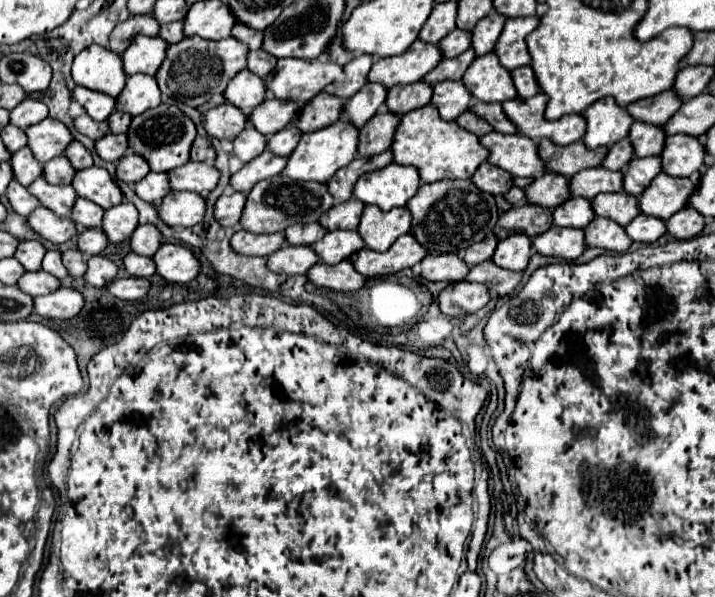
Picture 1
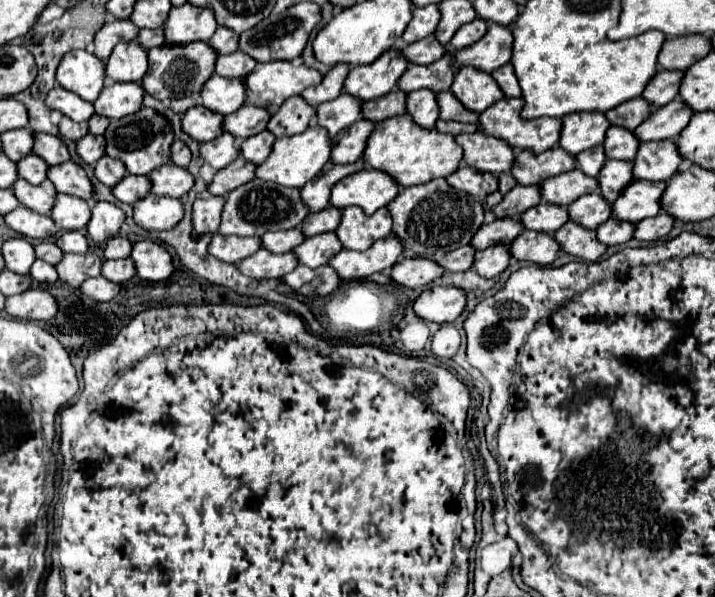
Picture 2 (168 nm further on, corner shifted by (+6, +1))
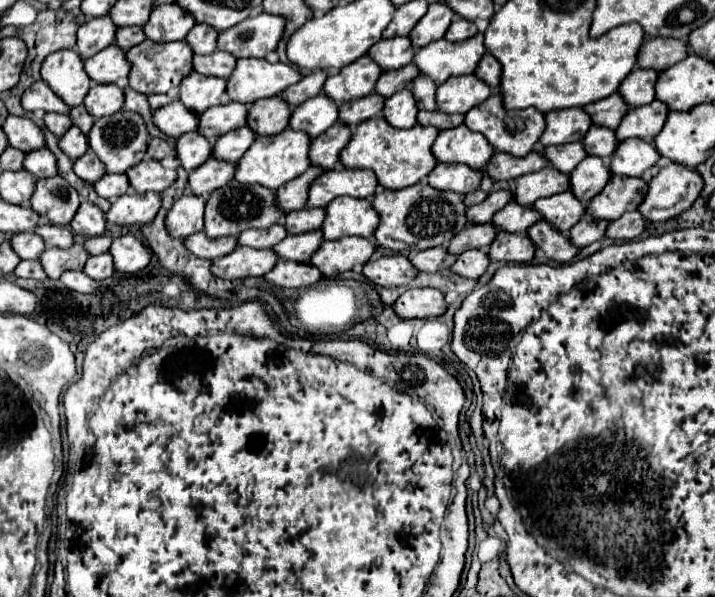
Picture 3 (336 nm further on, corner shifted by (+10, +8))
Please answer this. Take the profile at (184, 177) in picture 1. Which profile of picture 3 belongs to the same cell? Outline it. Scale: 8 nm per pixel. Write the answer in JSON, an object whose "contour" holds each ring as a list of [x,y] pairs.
{"contour":[[[143,159],[139,165],[131,167],[129,171],[125,171],[129,185],[137,191],[137,193],[147,193],[147,191],[155,191],[161,193],[165,187],[169,187],[169,183],[175,181],[177,173],[171,169],[165,169],[159,161],[155,159]]]}

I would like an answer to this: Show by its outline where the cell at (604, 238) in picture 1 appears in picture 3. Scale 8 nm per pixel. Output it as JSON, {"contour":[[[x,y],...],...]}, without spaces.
{"contour":[[[545,221],[533,223],[533,227],[527,229],[527,237],[537,249],[541,247],[545,255],[557,263],[569,263],[579,253],[577,247],[569,247],[569,239],[565,239],[563,233],[553,231],[553,227],[549,227]]]}

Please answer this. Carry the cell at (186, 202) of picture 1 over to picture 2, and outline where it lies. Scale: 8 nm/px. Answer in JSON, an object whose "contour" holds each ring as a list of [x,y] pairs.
{"contour":[[[149,194],[135,206],[135,222],[145,230],[171,230],[183,220],[183,204],[177,198]]]}

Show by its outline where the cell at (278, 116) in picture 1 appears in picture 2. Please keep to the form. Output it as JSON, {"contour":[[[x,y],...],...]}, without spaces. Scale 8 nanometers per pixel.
{"contour":[[[245,104],[245,106],[241,106],[241,110],[225,116],[223,128],[225,128],[225,132],[231,132],[239,140],[247,140],[249,136],[265,130],[271,116],[273,116],[273,112],[267,108]]]}

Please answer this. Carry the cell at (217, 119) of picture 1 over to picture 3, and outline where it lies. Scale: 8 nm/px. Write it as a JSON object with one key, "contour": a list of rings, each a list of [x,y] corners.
{"contour":[[[173,101],[153,111],[153,125],[167,137],[177,139],[183,133],[197,129],[197,117],[193,115],[193,111],[185,111],[181,103]]]}

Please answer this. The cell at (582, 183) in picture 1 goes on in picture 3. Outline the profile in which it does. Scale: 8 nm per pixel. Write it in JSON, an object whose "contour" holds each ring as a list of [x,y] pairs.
{"contour":[[[545,167],[535,173],[527,173],[515,179],[513,201],[519,205],[533,205],[541,197],[551,197],[555,193],[563,193],[569,189],[569,177],[553,171],[553,167]]]}

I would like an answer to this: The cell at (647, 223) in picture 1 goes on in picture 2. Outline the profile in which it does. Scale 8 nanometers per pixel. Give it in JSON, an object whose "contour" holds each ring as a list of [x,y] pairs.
{"contour":[[[609,218],[603,226],[597,228],[597,238],[599,242],[613,246],[613,244],[623,244],[633,238],[635,224],[631,222],[617,222],[617,218]]]}

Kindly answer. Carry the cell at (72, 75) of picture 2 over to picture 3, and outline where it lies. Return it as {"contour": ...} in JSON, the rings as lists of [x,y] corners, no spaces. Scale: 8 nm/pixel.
{"contour":[[[61,49],[49,55],[41,63],[41,79],[69,107],[81,105],[91,87],[91,79],[85,75],[81,57],[71,49]]]}

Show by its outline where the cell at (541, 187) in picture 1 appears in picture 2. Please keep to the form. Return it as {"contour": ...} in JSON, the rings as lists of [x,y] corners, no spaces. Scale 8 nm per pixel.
{"contour":[[[517,184],[515,188],[511,188],[505,194],[503,202],[497,204],[493,208],[493,212],[495,212],[497,218],[517,218],[523,212],[527,212],[529,208],[539,206],[541,200],[543,200],[541,198],[541,188],[537,184],[533,184],[533,186],[521,186],[521,184]]]}

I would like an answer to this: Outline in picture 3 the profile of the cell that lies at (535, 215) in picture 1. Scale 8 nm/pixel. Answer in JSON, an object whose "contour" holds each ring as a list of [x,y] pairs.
{"contour":[[[489,223],[489,225],[467,225],[465,231],[457,233],[447,251],[451,255],[461,255],[463,251],[469,251],[469,249],[487,249],[489,243],[493,241],[493,235],[497,233],[497,229]]]}

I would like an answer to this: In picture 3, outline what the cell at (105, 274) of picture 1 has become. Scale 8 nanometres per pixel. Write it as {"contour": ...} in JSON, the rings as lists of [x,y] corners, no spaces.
{"contour":[[[73,245],[69,249],[45,249],[39,255],[39,261],[49,279],[59,279],[67,269],[81,269],[85,265],[85,249],[81,245]]]}

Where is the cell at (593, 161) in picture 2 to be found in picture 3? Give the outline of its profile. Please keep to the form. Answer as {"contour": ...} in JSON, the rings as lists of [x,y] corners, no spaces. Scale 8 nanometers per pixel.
{"contour":[[[565,143],[561,147],[543,147],[539,153],[547,159],[547,163],[553,169],[565,175],[569,175],[569,171],[573,171],[573,167],[577,167],[577,163],[581,163],[581,159],[587,157],[581,143]]]}

